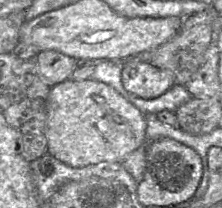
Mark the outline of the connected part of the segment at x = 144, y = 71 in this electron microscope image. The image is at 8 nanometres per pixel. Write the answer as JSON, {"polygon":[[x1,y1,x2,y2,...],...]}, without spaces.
{"polygon":[[135,59,122,62,122,84,127,91,138,97,156,98,175,85,170,71]]}

